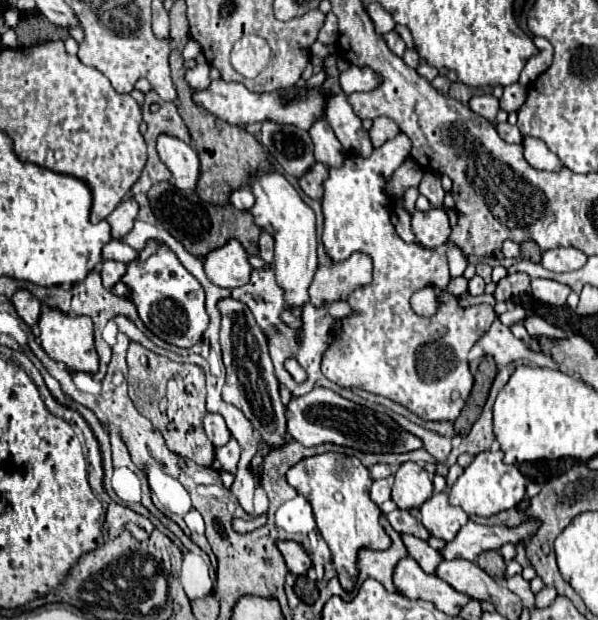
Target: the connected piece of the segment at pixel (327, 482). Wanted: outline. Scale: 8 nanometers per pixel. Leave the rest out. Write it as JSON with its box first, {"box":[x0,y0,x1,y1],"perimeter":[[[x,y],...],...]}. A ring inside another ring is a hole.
{"box":[286,452,390,590],"perimeter":[[[324,452],[310,458],[302,458],[296,466],[288,470],[286,478],[290,486],[294,486],[296,492],[302,494],[312,504],[318,532],[322,534],[332,552],[332,562],[336,566],[340,584],[346,590],[352,590],[354,580],[358,576],[356,550],[362,546],[374,550],[386,550],[390,546],[390,538],[386,536],[386,532],[378,522],[382,512],[368,496],[372,486],[368,468],[356,456],[346,456],[340,452]]]}

